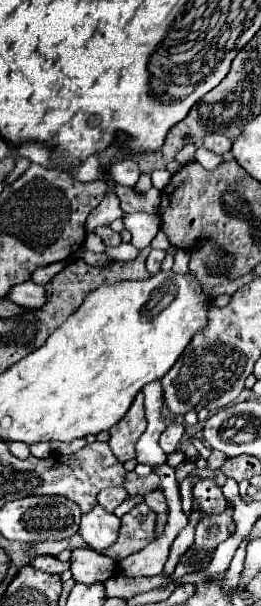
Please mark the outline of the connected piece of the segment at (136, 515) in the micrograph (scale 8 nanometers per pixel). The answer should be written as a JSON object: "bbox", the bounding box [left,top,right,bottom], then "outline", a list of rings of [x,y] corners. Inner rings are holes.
{"bbox":[102,505,156,559],"outline":[[[138,505],[130,513],[122,517],[122,527],[118,541],[102,551],[102,555],[110,559],[124,559],[140,549],[144,549],[148,543],[154,541],[154,530],[156,529],[156,513],[148,505]]]}

